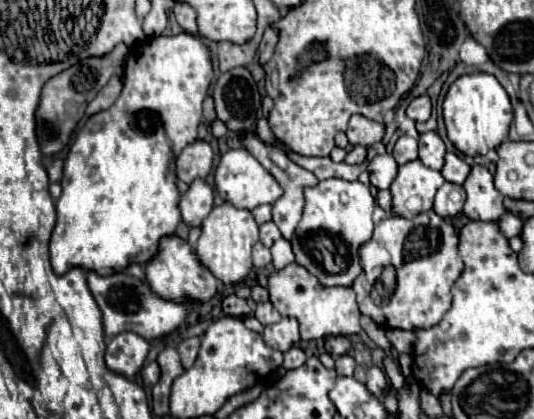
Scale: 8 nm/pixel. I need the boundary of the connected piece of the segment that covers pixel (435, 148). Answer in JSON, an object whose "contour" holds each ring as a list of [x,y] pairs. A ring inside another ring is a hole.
{"contour":[[[428,131],[428,133],[420,135],[420,161],[426,167],[440,171],[444,165],[444,155],[446,155],[446,147],[438,133]]]}

